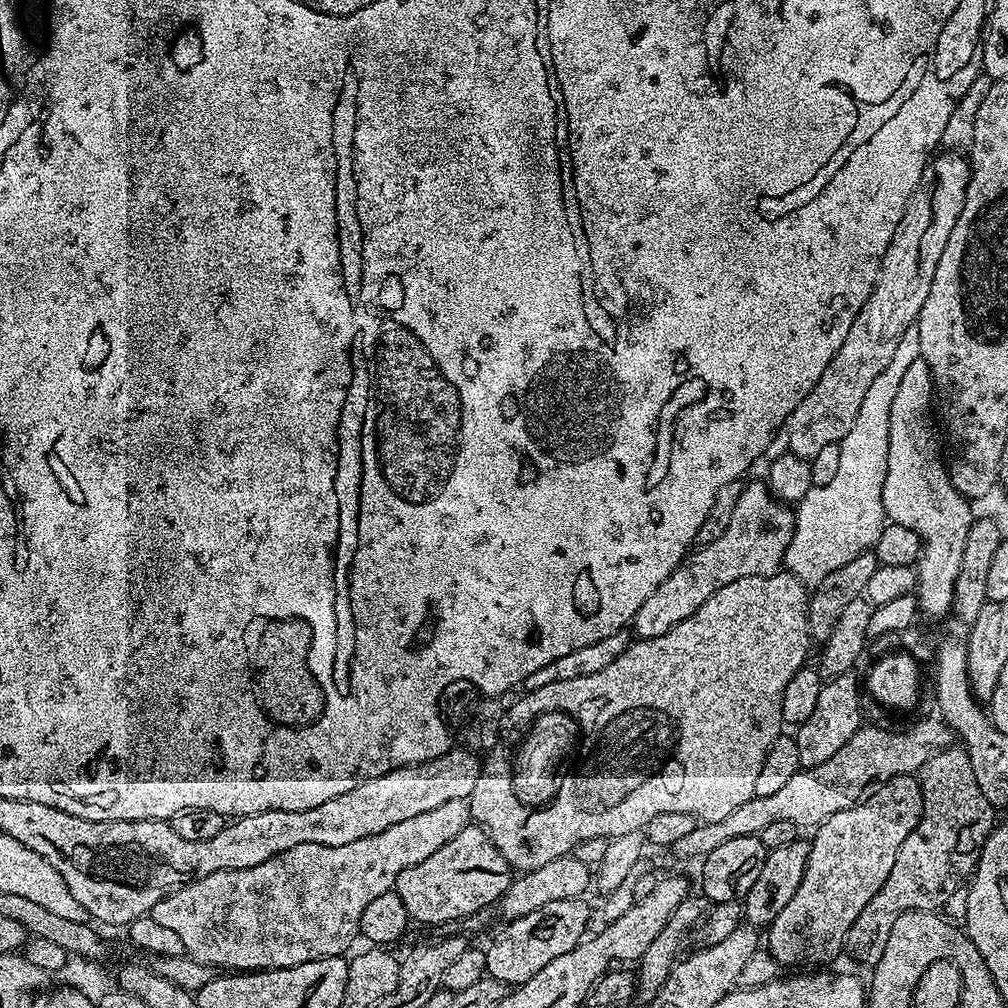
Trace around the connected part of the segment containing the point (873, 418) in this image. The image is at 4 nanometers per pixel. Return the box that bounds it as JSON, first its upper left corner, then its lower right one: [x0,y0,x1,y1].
[783,330,921,586]

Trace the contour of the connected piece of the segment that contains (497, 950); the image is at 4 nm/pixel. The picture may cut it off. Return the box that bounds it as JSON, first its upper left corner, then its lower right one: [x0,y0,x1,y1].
[486,899,589,986]

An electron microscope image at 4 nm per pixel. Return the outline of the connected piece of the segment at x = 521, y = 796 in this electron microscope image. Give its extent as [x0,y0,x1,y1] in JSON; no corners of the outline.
[512,712,579,808]

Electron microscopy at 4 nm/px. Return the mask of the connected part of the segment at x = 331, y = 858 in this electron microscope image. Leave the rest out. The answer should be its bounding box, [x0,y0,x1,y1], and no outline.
[150,800,469,972]

